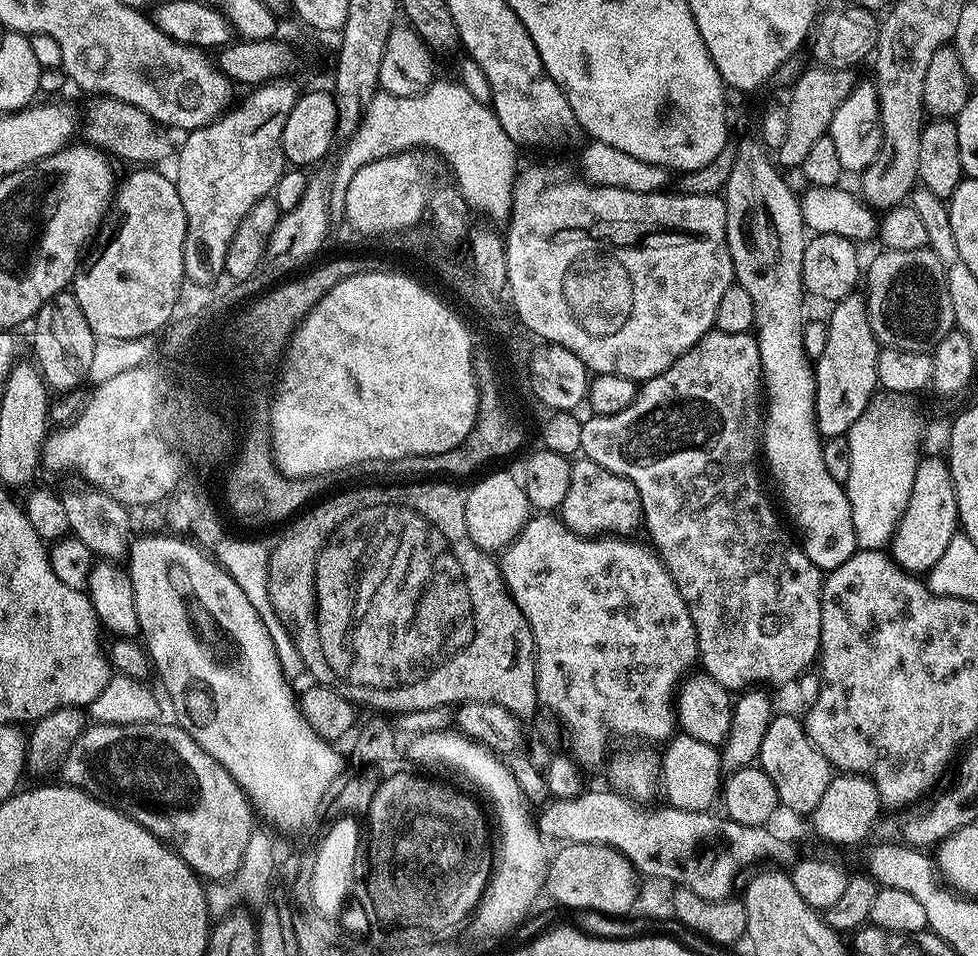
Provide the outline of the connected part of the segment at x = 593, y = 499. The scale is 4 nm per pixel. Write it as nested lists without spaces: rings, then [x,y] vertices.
[[[576,458],[570,470],[570,490],[566,490],[558,516],[571,532],[585,538],[628,538],[636,527],[641,527],[644,508],[638,490],[624,476],[598,466],[593,460]]]

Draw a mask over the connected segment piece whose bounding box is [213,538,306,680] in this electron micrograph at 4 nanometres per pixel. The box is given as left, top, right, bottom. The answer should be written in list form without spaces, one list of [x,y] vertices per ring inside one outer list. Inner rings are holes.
[[[240,538],[238,543],[232,544],[232,548],[218,548],[218,553],[213,555],[213,559],[221,568],[227,570],[234,582],[241,587],[250,601],[250,606],[257,610],[258,616],[262,618],[262,624],[266,626],[267,633],[270,634],[271,641],[274,642],[275,652],[278,654],[279,664],[289,668],[288,674],[291,679],[304,676],[306,669],[302,662],[301,652],[295,644],[295,637],[291,629],[287,628],[285,619],[277,611],[273,604],[272,595],[269,592],[269,558],[271,551],[268,546],[260,542]]]

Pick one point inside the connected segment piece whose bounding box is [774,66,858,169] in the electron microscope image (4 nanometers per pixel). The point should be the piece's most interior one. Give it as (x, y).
(819, 91)

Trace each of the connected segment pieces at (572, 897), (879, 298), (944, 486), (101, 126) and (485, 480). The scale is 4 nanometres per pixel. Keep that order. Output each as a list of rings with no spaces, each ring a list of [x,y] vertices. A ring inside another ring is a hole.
[[[565,843],[561,845],[557,854],[551,857],[548,865],[548,878],[546,890],[548,894],[565,904],[571,910],[592,909],[594,912],[607,913],[611,917],[619,917],[628,914],[636,907],[638,889],[636,880],[638,873],[630,861],[616,848],[608,848],[605,844],[578,844]]]
[[[931,248],[880,250],[876,261],[869,268],[867,265],[866,284],[867,280],[868,321],[877,344],[886,348],[931,353],[936,344],[956,328],[944,264]]]
[[[925,455],[914,474],[914,490],[910,490],[910,502],[906,502],[906,510],[902,514],[900,525],[892,535],[892,559],[907,572],[929,573],[945,553],[950,540],[958,533],[959,522],[958,498],[947,459],[943,455]]]
[[[93,95],[84,104],[84,117],[78,120],[78,132],[85,136],[87,143],[93,148],[117,161],[129,160],[132,166],[156,166],[159,160],[173,155],[174,144],[168,141],[169,133],[155,120],[151,120],[138,106],[130,106],[130,102],[122,102],[113,96]]]
[[[492,472],[489,476],[481,475],[472,489],[467,489],[462,511],[466,518],[468,536],[486,553],[500,554],[509,544],[516,541],[518,533],[530,519],[528,496],[524,493],[524,485],[508,472]]]

